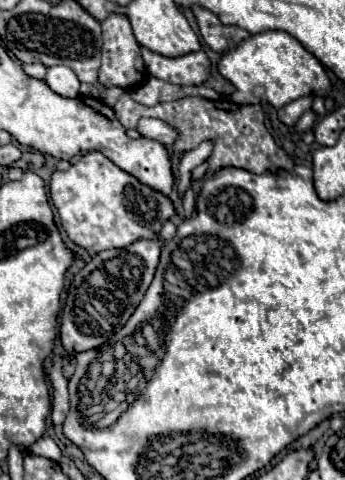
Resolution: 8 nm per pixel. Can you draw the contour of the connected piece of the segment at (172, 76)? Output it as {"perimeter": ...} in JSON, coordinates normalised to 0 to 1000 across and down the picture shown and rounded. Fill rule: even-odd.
{"perimeter":[[[426,100],[409,104],[426,150],[449,163],[484,167],[513,179],[583,179],[612,163],[612,125],[588,104],[519,121],[478,121]]]}

